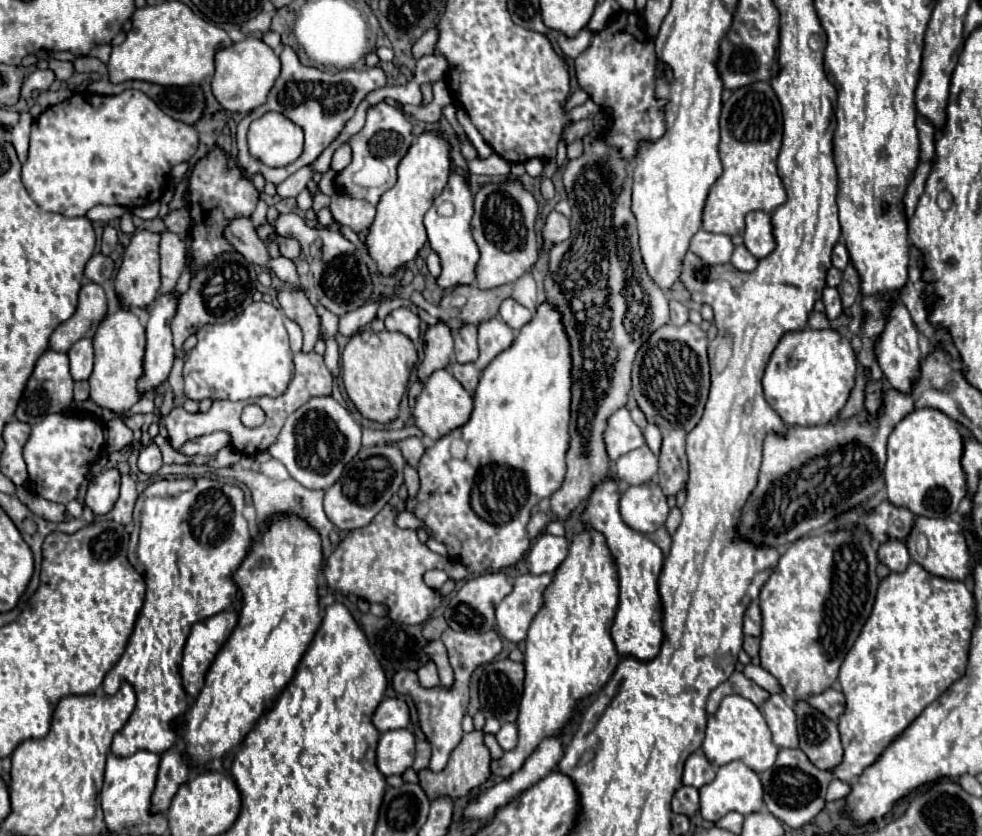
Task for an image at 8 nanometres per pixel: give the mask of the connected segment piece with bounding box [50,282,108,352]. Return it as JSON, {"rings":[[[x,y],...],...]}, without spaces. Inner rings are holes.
{"rings":[[[86,282],[82,288],[80,288],[80,294],[78,294],[78,308],[76,312],[72,314],[72,318],[68,318],[66,322],[62,322],[50,336],[50,348],[56,350],[56,352],[68,352],[70,346],[80,340],[80,338],[92,338],[94,330],[98,328],[98,322],[106,316],[108,312],[108,306],[106,306],[106,294],[102,290],[100,284],[94,284],[94,282]]]}

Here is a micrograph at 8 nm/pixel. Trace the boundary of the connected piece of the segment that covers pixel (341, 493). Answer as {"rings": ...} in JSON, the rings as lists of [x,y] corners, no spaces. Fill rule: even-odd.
{"rings":[[[372,446],[362,448],[344,468],[342,476],[334,486],[326,490],[324,496],[324,512],[328,520],[340,530],[356,530],[364,528],[372,522],[372,518],[388,504],[388,500],[398,492],[404,482],[402,468],[406,460],[398,446]]]}

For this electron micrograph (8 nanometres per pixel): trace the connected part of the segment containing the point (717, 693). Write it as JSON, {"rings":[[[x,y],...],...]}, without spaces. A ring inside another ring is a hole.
{"rings":[[[734,672],[724,684],[720,684],[708,698],[708,706],[706,706],[706,712],[708,716],[712,716],[720,704],[720,700],[728,694],[738,694],[738,696],[744,696],[748,698],[750,702],[754,702],[758,708],[762,708],[762,704],[770,698],[770,692],[766,692],[764,688],[760,688],[758,684],[754,684],[752,680],[748,680],[742,672]]]}

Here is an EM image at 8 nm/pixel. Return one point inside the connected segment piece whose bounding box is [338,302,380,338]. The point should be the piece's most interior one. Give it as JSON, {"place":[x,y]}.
{"place":[351,323]}

